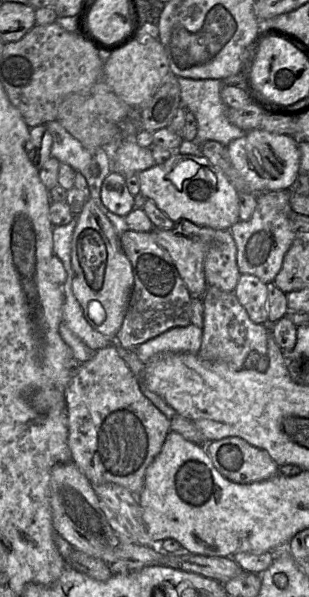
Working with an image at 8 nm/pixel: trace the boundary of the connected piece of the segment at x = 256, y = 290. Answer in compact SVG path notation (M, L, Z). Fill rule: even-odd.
M241 274L234 290L249 318L256 324L268 324L267 284L251 274Z

